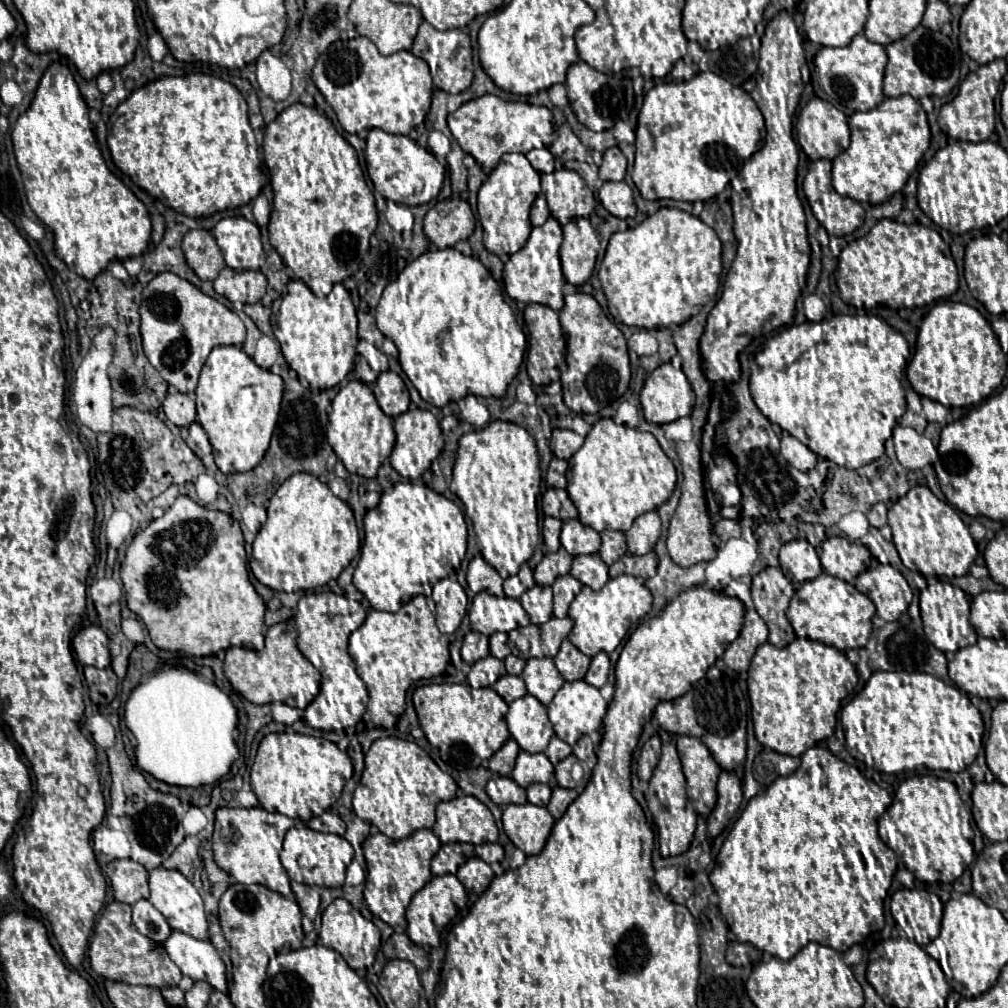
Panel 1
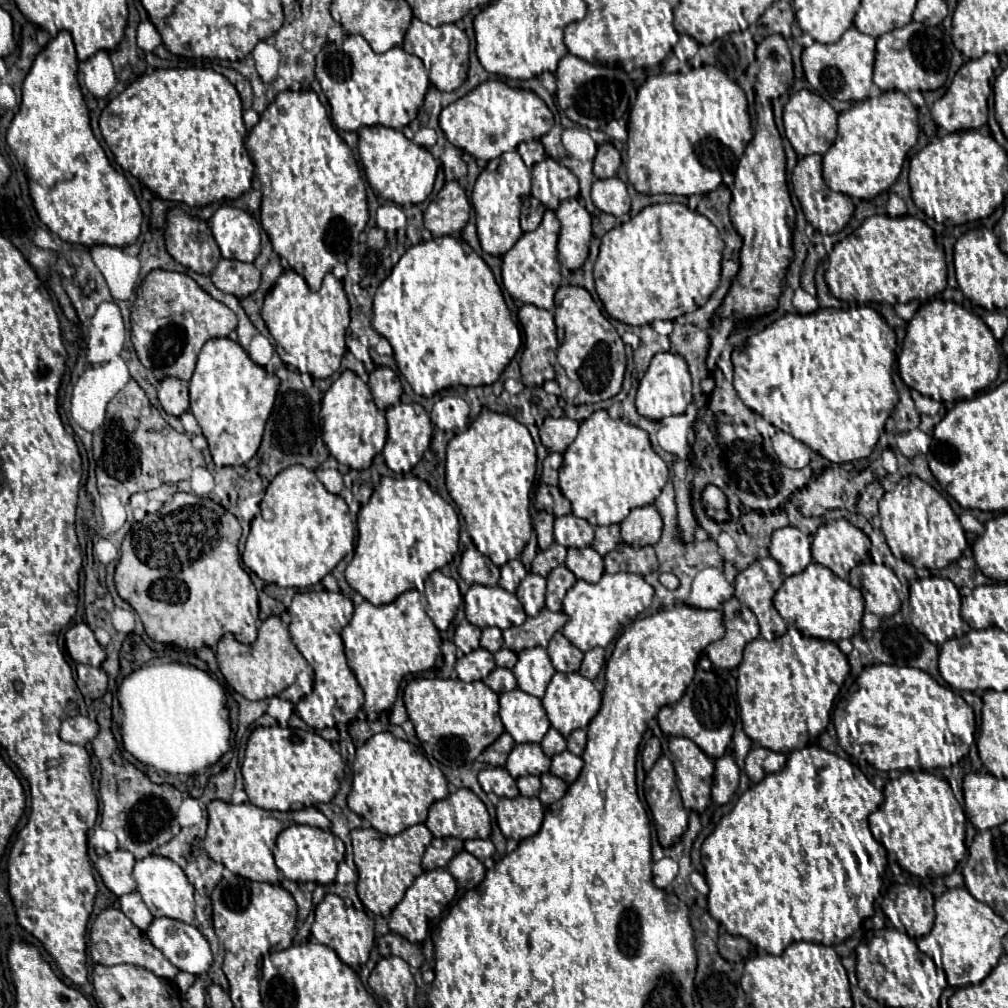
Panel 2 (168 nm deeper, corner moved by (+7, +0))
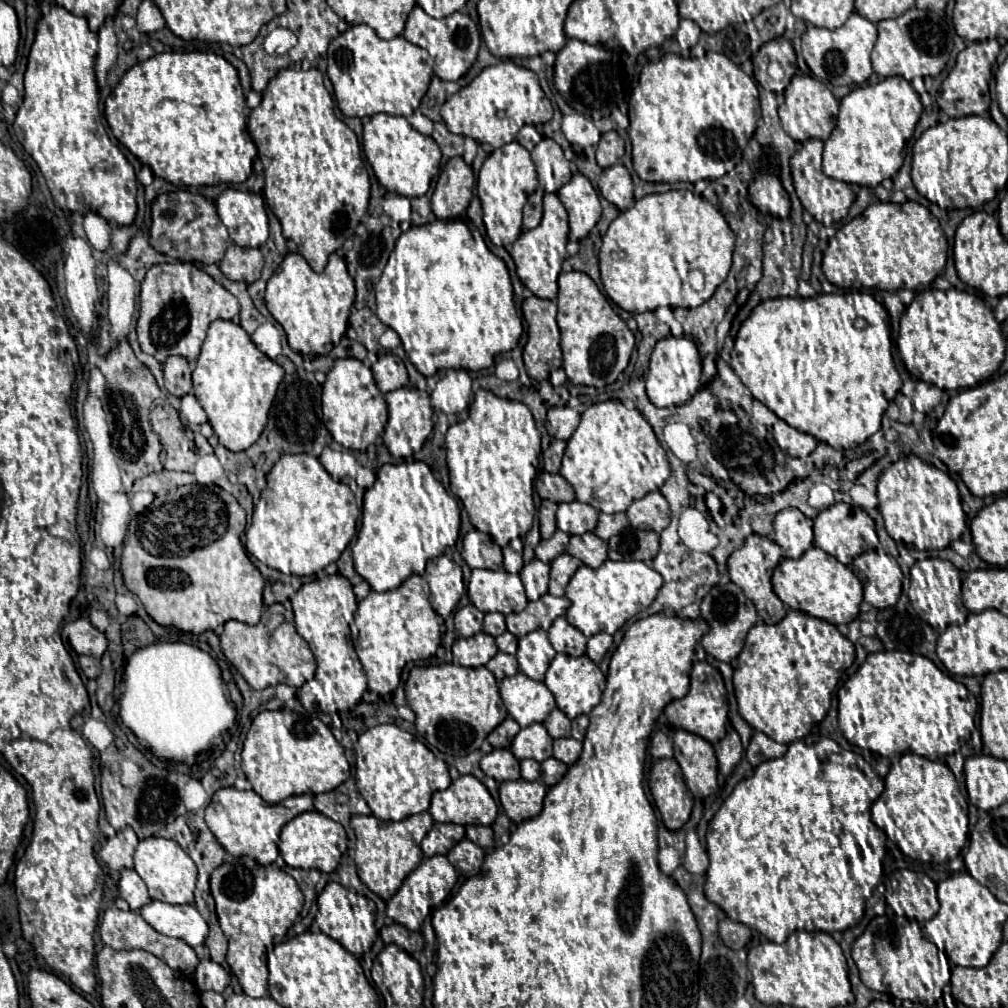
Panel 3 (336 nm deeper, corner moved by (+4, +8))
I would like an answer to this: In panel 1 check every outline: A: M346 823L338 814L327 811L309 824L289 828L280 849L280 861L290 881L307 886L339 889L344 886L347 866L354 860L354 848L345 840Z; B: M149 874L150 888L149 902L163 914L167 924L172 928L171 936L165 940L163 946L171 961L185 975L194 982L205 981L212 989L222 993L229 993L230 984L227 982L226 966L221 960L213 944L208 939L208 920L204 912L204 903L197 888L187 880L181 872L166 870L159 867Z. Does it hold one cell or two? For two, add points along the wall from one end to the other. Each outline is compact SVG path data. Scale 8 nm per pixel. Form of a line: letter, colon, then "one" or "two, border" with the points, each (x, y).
A: two, border (310, 824), (316, 830), (336, 833), (343, 837)
B: two, border (172, 931), (181, 931), (197, 939), (207, 939)

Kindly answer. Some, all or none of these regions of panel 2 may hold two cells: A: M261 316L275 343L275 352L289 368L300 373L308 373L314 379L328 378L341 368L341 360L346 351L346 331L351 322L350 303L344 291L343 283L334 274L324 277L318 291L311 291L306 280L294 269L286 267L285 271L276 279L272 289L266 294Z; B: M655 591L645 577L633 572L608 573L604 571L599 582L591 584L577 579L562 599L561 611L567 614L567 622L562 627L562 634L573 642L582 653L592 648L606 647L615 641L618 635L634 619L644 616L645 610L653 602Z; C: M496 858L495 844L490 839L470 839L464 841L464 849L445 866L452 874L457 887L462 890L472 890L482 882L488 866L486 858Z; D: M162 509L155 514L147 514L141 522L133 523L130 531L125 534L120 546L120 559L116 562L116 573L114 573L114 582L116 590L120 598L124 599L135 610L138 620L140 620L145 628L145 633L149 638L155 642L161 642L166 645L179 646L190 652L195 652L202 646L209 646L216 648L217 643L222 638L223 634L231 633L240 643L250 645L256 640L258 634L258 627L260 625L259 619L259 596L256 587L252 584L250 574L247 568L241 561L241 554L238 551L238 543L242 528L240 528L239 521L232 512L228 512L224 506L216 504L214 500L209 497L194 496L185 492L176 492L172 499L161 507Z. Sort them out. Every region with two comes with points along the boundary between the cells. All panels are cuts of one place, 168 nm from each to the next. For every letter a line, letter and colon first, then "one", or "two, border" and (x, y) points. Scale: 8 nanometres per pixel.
A: one
B: one
C: two, border (464, 849), (475, 857), (485, 862)
D: one

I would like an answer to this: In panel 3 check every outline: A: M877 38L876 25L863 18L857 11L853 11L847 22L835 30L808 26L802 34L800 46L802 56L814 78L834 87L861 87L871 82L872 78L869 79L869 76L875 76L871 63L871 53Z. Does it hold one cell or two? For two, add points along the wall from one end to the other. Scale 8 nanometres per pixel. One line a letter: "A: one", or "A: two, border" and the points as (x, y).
A: one

